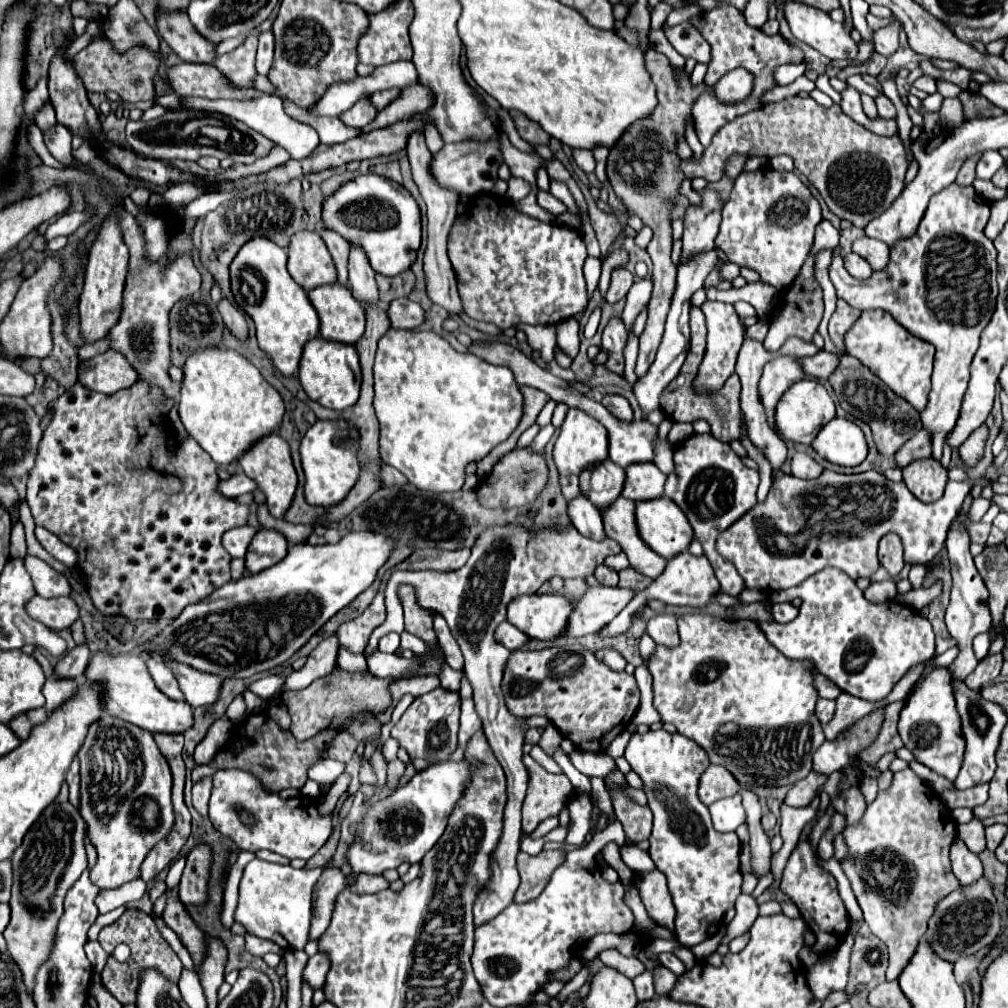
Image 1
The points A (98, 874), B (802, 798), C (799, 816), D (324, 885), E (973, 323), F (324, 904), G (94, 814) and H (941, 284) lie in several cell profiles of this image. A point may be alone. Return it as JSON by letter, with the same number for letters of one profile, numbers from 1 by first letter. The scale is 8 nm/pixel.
{"A":1,"B":2,"C":3,"D":4,"E":5,"F":4,"G":1,"H":5}

